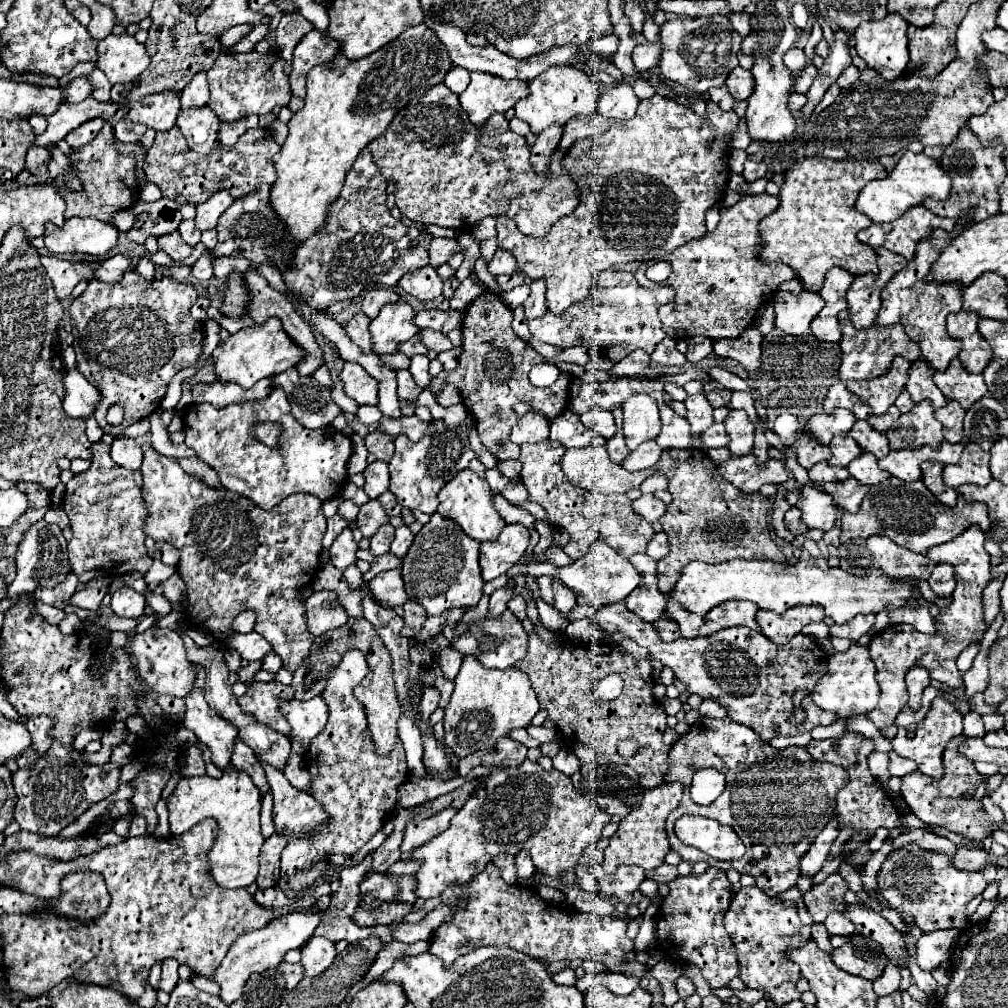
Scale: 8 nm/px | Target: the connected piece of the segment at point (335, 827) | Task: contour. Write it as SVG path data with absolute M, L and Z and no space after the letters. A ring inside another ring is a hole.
M359 649L347 651L339 665L327 675L321 697L327 701L329 721L325 729L311 741L309 751L305 753L305 765L311 775L309 793L323 805L329 819L317 825L311 833L299 839L291 839L283 849L279 887L283 887L289 877L313 869L327 855L351 855L363 847L385 825L385 821L389 821L395 811L399 787L409 779L401 739L397 739L395 749L385 757L377 755L373 749L375 743L369 735L367 715L363 711L363 705L353 697L353 687L365 675L367 661Z

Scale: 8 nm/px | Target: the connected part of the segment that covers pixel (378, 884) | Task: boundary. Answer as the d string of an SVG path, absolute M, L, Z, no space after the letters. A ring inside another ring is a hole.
M369 873L366 881L361 881L360 885L361 899L363 903L359 907L369 909L375 899L379 901L407 901L415 903L417 895L417 877L415 875L389 875L389 873Z

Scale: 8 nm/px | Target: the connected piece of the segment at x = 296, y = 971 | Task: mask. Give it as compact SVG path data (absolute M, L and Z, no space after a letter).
M281 963L277 969L279 969L279 973L285 977L285 987L287 987L287 989L295 989L297 981L303 979L303 969L301 969L299 963L295 963L295 965Z

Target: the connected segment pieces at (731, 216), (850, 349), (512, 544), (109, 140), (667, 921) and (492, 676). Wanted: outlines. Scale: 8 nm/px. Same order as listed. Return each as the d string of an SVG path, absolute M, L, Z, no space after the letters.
M767 193L745 195L733 207L723 207L721 221L715 231L705 233L701 239L687 241L685 245L665 255L665 261L671 263L671 275L663 283L655 283L645 277L649 263L643 263L637 269L635 277L643 287L675 287L675 301L659 309L659 319L667 335L735 339L745 331L747 325L757 319L759 305L769 299L783 281L795 277L791 267L781 263L767 265L761 263L759 257L755 257L753 247L759 243L757 225L761 217L773 213L775 207L779 207L779 199Z
M843 311L839 317L841 319L841 367L839 367L839 379L841 381L849 381L849 379L871 379L871 377L879 377L883 375L893 357L895 355L903 355L907 361L915 361L917 357L921 357L919 353L919 345L915 345L915 341L911 341L903 329L903 325L889 325L889 327L879 327L879 325L871 325L867 329L855 329L851 325L849 319L849 311Z
M507 523L497 539L497 543L489 543L487 547L481 547L481 571L483 571L483 579L485 581L493 581L495 577L503 575L509 567L513 567L515 563L519 563L519 559L523 557L525 549L529 545L529 529L521 523Z
M105 123L105 127L99 131L99 135L93 141L75 149L69 163L71 163L73 171L79 175L79 179L83 181L85 191L71 193L61 183L53 183L59 189L59 193L63 193L63 199L67 203L65 219L69 219L69 217L93 217L99 221L111 221L113 213L127 209L133 205L133 201L137 201L139 185L137 185L135 173L133 173L135 161L133 161L133 157L123 157L115 151L111 125Z
M709 867L699 877L677 877L669 883L669 889L671 891L663 897L657 913L657 949L667 959L699 967L713 989L727 987L727 983L739 975L739 965L731 939L723 929L723 915L733 897L725 871Z
M467 655L463 659L463 665L455 677L455 691L451 695L451 701L445 709L445 743L453 749L453 753L461 759L467 753L473 751L483 751L483 749L491 749L491 745L495 745L495 741L499 737L505 737L511 729L515 727L527 727L529 721L535 717L535 713L539 711L539 703L535 697L535 691L531 687L531 681L527 677L527 673L515 669L515 667L507 667L503 671L499 669L487 669L479 663L477 657Z

